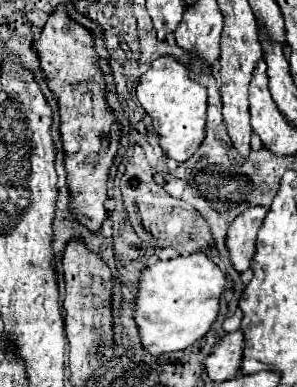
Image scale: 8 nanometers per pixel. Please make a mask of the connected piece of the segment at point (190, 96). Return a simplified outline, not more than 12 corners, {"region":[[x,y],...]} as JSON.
{"region":[[174,55],[136,95],[178,163],[204,141],[208,89]]}

